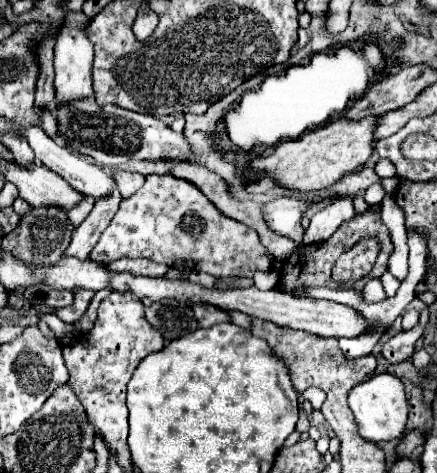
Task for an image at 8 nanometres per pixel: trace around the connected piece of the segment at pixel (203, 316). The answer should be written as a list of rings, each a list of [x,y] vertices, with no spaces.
[[[192,306],[192,308],[200,328],[210,328],[220,322],[230,322],[230,314],[220,308],[214,308],[214,306]]]

